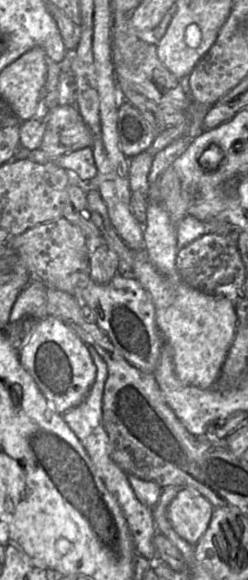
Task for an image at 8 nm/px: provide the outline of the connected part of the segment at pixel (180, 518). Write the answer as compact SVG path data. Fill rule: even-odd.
M181 488L167 508L173 530L195 545L208 528L214 507L198 491Z

